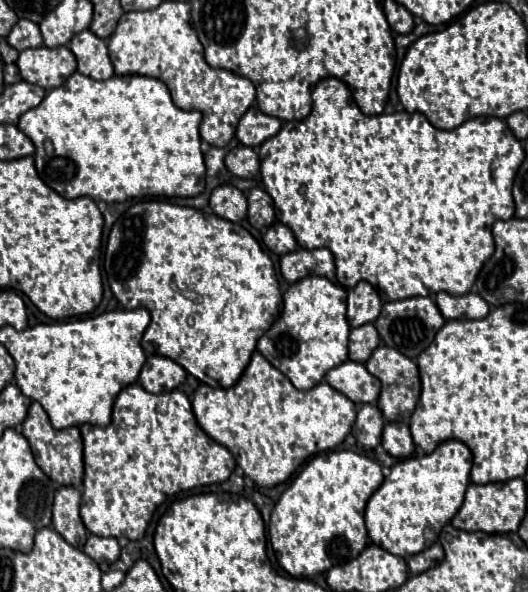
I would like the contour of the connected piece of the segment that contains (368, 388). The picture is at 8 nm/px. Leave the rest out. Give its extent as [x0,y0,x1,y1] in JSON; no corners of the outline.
[326,361,380,405]

